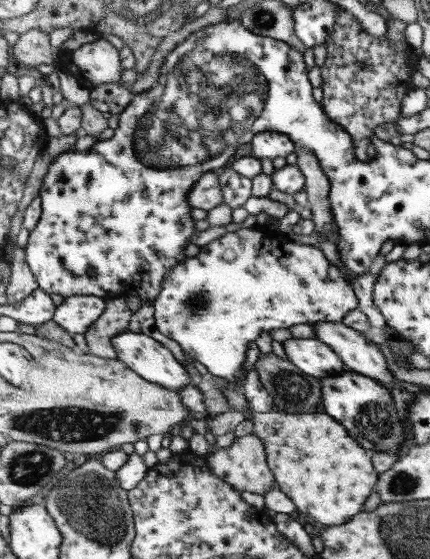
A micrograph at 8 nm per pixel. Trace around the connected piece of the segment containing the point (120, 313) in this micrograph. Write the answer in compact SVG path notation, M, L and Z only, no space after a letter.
M124 298L106 299L105 312L94 322L93 326L89 328L85 335L89 352L103 358L117 359L118 354L116 347L113 346L112 343L113 338L119 336L119 334L129 332L129 322L131 322L131 318L133 318L133 316L131 316L131 310L129 310L129 306L127 306L127 302Z

